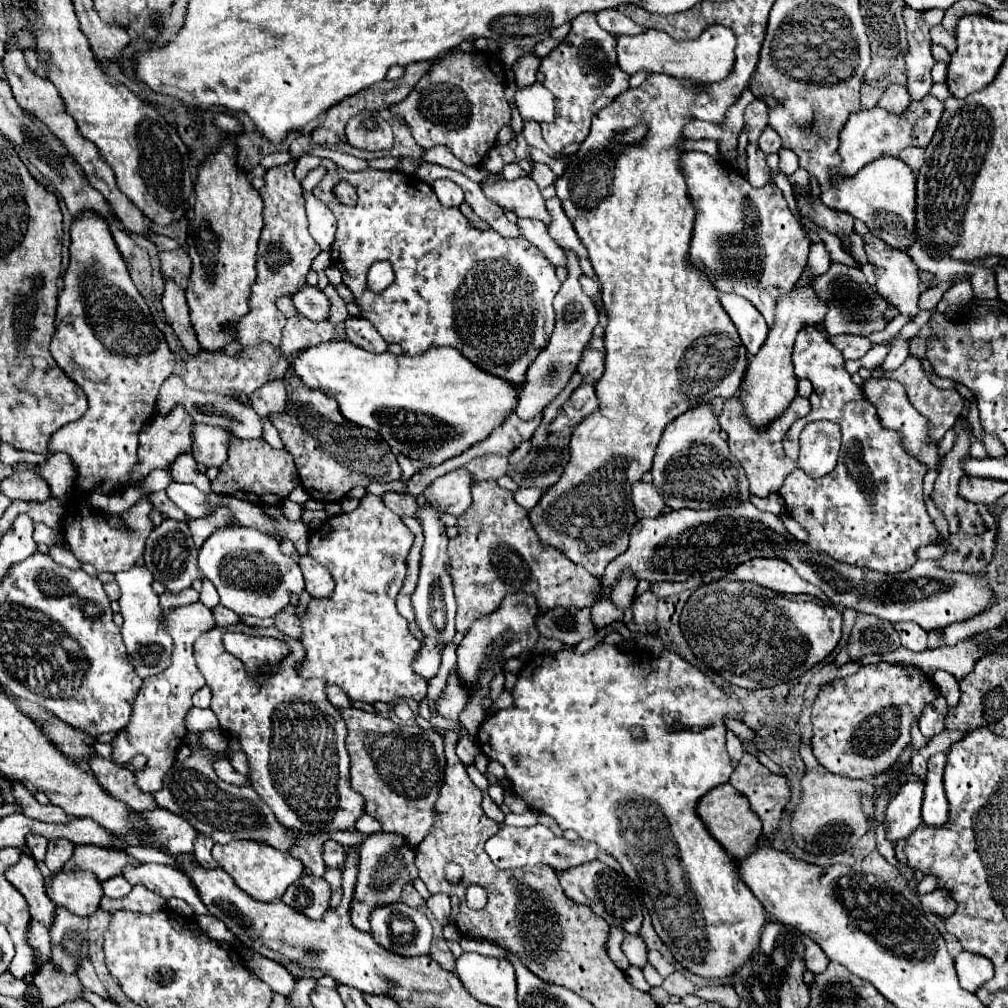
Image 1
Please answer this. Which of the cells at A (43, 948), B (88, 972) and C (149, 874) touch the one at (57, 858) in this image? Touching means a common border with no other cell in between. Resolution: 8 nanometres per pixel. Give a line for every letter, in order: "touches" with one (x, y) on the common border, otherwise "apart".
A: apart
B: apart
C: apart

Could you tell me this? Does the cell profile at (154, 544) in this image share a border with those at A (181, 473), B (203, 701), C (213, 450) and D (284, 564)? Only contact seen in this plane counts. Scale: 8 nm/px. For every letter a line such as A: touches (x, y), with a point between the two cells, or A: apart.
A: apart
B: apart
C: apart
D: touches (197, 563)

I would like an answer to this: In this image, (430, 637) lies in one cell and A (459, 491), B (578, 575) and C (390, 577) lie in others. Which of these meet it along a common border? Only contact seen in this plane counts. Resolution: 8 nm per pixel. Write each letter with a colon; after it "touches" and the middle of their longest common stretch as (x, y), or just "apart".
A: touches (431, 505)
B: touches (452, 584)
C: touches (413, 668)

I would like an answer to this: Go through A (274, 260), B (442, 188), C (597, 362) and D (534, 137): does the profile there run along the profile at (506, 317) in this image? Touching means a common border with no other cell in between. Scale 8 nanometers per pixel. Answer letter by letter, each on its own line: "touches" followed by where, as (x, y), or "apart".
A: touches (295, 175)
B: touches (439, 200)
C: apart
D: apart

